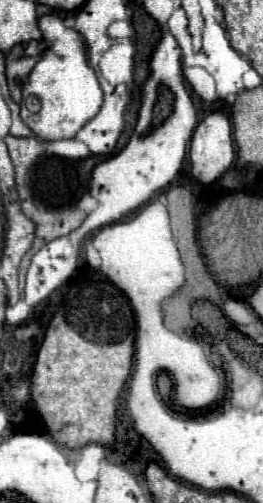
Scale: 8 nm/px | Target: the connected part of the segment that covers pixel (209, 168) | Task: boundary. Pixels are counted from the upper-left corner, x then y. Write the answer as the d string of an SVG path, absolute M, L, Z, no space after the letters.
M224 114L206 116L190 142L190 172L200 184L216 182L234 162L232 128Z

